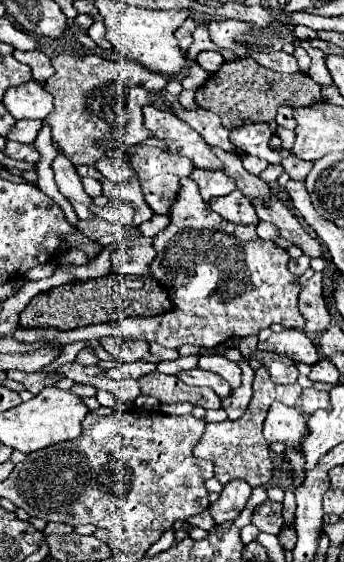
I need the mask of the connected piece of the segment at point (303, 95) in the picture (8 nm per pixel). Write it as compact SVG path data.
M254 58L224 62L218 72L210 74L206 84L196 90L196 104L200 108L212 110L220 116L224 128L232 130L250 122L270 122L276 118L276 110L280 104L288 104L294 108L312 106L320 100L320 86L310 78L298 74L278 74L260 66Z

